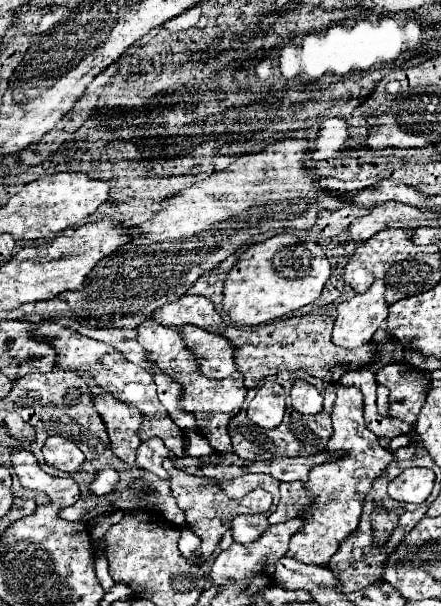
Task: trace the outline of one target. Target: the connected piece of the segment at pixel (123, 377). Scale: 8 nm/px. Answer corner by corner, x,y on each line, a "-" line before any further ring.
41,325
35,335
39,339
47,339
55,345
57,349
57,365
61,369
73,369
73,371
87,371
89,375
93,375
95,383
101,385
105,391
109,391
113,397
117,397
119,401
127,403
127,405
135,405
141,415
143,415
143,429
141,429
141,441
147,441
151,435
157,435
163,439
163,443
167,445
167,449
175,455
175,457
185,457
185,431
179,429
173,419
169,417
169,413
163,409
163,405
157,399
157,387
153,383
153,377
149,371
133,365
131,361
127,361
123,357
123,353
119,353
115,347
105,345
101,341
83,337
67,327
61,325

